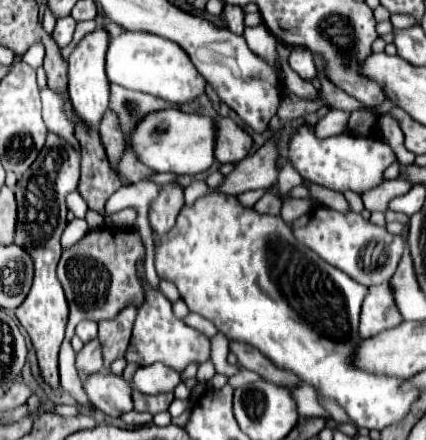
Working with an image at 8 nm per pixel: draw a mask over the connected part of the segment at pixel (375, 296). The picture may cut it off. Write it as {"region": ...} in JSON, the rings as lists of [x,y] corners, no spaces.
{"region":[[[389,283],[369,287],[369,295],[365,297],[363,311],[361,311],[361,327],[359,327],[361,337],[369,339],[385,329],[397,327],[401,321],[403,317],[393,301]]]}

